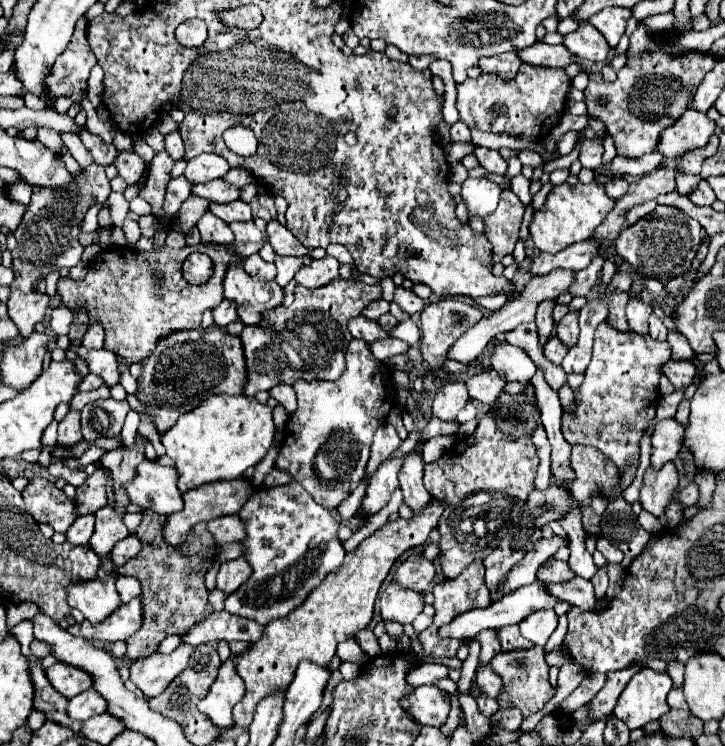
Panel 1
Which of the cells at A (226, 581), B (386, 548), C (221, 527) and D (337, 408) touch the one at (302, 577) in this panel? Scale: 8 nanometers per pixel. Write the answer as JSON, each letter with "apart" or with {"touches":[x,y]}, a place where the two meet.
{"A":{"touches":[247,579]},"B":{"touches":[309,591]},"C":{"touches":[244,527]},"D":{"touches":[311,497]}}

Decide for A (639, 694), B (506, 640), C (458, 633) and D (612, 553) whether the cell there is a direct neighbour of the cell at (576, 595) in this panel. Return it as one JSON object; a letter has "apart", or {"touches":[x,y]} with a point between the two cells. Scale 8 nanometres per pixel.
{"A":"apart","B":"apart","C":{"touches":[550,594]},"D":"apart"}

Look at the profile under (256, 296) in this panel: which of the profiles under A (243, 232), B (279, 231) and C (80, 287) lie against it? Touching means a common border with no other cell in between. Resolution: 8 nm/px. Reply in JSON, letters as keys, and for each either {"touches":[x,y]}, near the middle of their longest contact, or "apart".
{"A":"apart","B":"apart","C":{"touches":[224,278]}}

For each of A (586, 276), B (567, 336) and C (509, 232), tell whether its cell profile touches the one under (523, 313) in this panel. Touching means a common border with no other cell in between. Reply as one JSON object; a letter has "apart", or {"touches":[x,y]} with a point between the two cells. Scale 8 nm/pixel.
{"A":{"touches":[571,281]},"B":"apart","C":"apart"}

